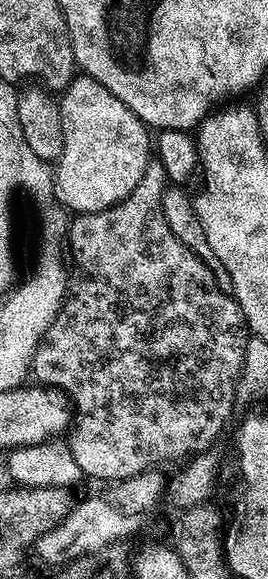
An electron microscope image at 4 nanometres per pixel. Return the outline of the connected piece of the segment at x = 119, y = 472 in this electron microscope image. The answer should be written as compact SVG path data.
M152 160L149 161L148 168L136 186L136 190L120 205L104 210L101 214L81 214L71 219L73 222L68 230L68 238L66 234L70 269L66 274L64 301L61 302L60 309L56 311L56 318L38 344L30 367L31 377L39 385L55 388L57 391L65 390L72 397L74 429L67 435L66 443L82 474L88 478L89 476L101 478L104 482L112 482L111 484L119 484L128 478L137 478L149 472L156 472L159 466L168 466L171 462L183 463L193 456L203 455L213 449L215 444L213 434L221 433L226 429L229 425L228 417L232 414L232 405L237 405L238 402L236 385L240 379L244 353L250 337L240 305L225 287L223 290L216 283L216 278L208 267L209 263L197 256L190 248L186 248L186 244L182 244L182 240L178 240L178 236L170 232L170 224L166 224L166 212L162 212L162 196L165 189L164 165L159 160Z

